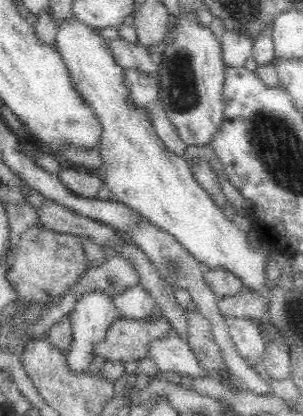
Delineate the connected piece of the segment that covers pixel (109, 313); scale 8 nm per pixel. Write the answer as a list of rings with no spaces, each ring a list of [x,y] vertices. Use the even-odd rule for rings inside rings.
[[[95,291],[84,294],[75,302],[75,308],[70,313],[72,339],[70,339],[68,351],[64,353],[64,362],[68,370],[76,374],[89,371],[92,362],[95,362],[95,357],[98,356],[97,347],[106,339],[110,326],[117,318],[113,300],[104,292]]]

